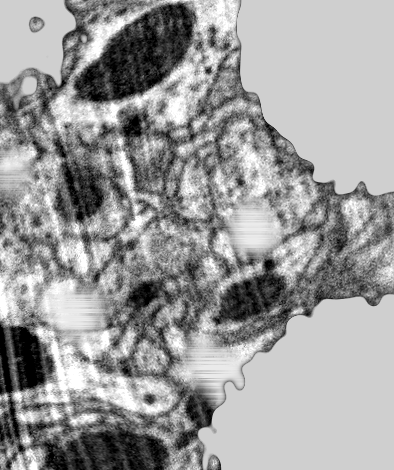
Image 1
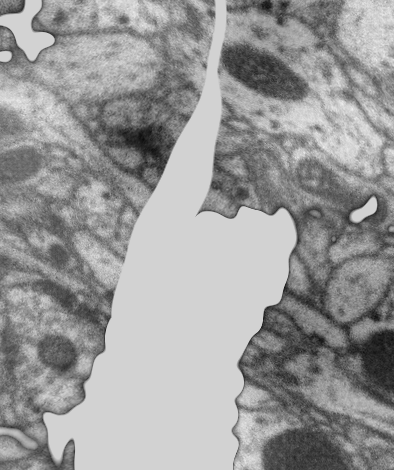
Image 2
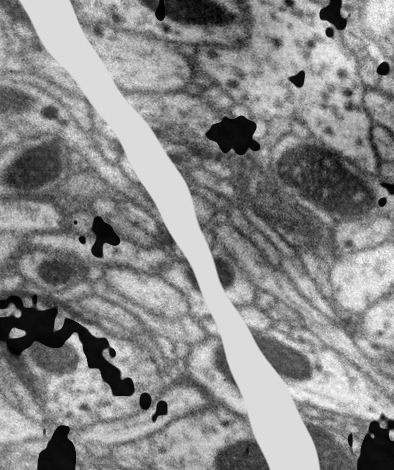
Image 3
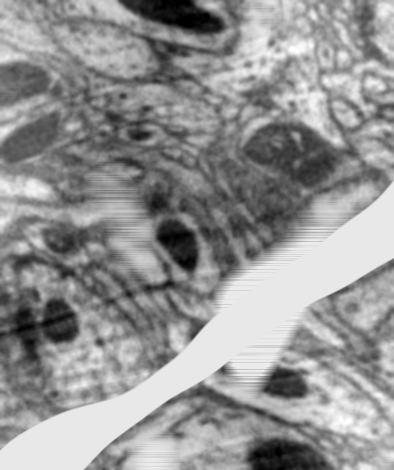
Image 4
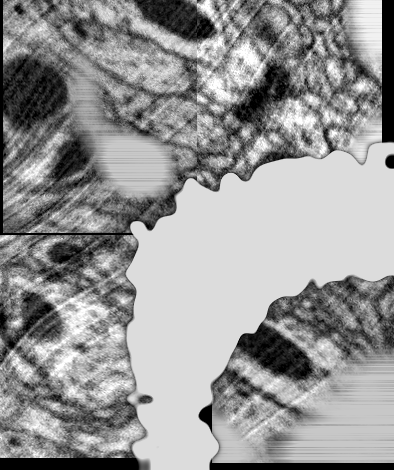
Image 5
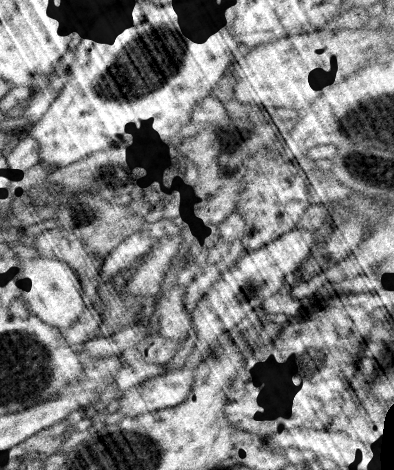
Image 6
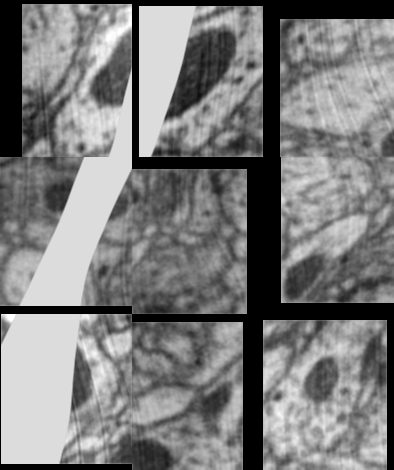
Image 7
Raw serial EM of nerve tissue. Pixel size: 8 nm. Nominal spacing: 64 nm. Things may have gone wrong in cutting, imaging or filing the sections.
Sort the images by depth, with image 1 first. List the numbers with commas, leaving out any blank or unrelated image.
1, 7, 6, 2, 3, 4, 5

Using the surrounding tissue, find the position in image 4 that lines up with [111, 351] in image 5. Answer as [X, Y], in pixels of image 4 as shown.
[98, 349]

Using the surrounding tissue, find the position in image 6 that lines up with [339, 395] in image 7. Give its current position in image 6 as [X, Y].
[328, 381]

